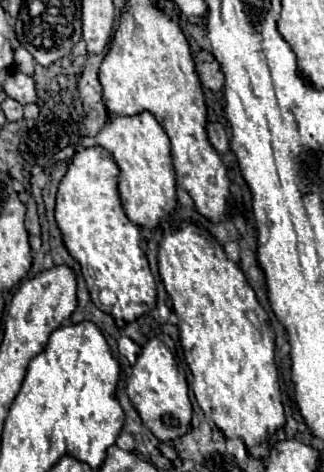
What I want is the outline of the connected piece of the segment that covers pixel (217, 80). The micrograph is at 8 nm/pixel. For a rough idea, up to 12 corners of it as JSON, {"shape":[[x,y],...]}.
{"shape":[[208,50],[196,56],[200,86],[218,92],[224,76]]}

